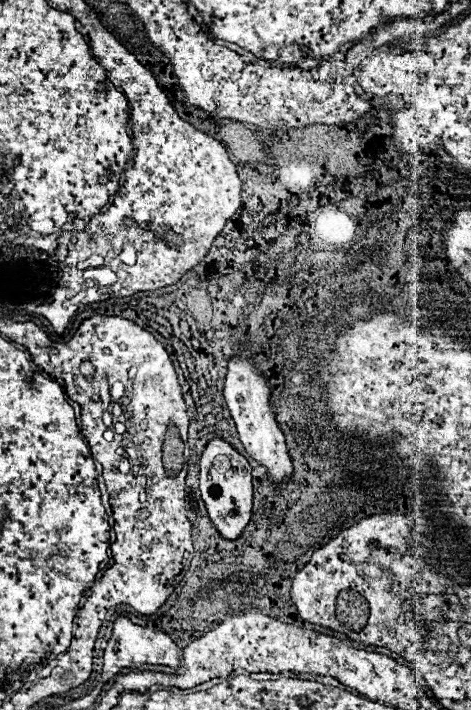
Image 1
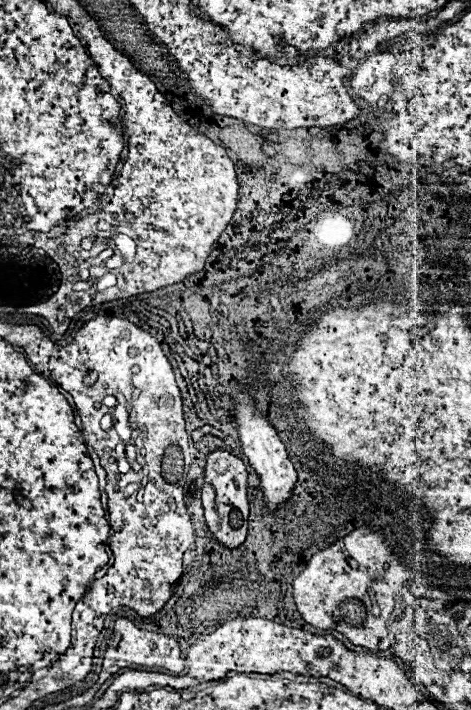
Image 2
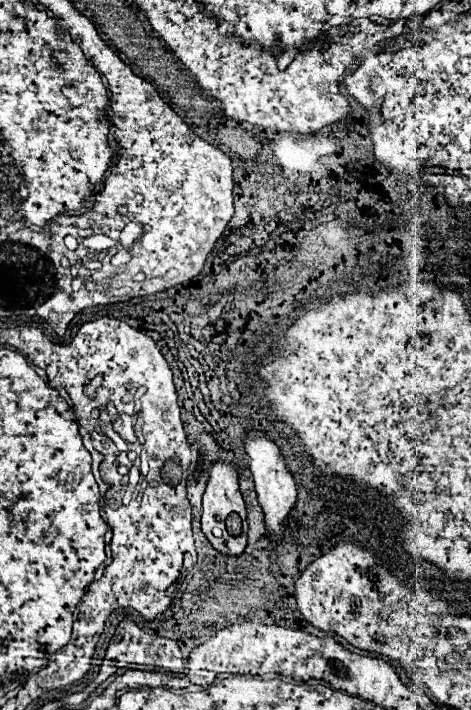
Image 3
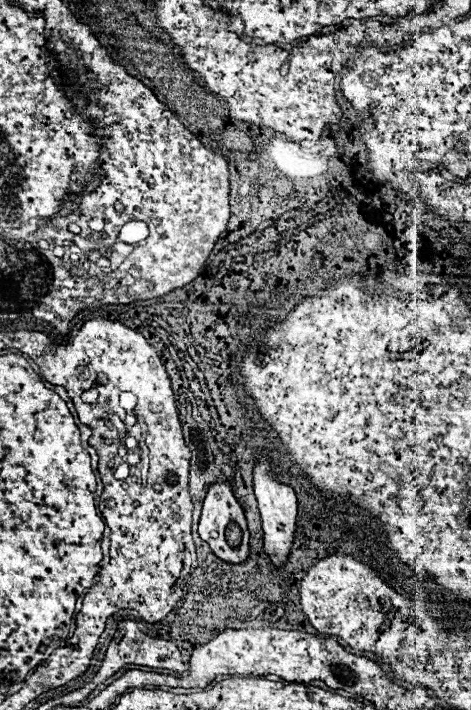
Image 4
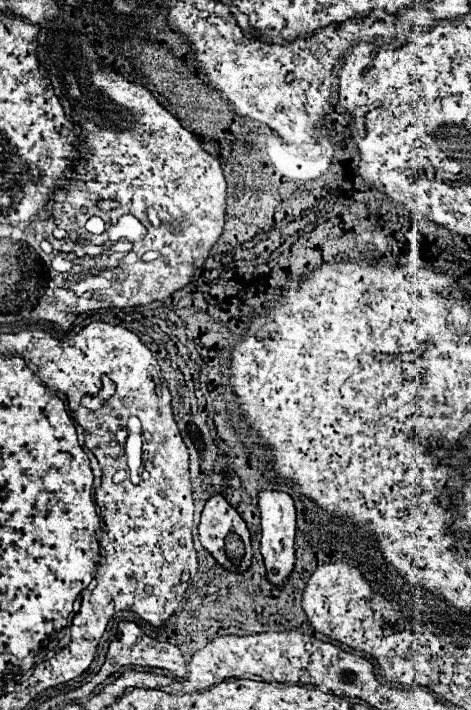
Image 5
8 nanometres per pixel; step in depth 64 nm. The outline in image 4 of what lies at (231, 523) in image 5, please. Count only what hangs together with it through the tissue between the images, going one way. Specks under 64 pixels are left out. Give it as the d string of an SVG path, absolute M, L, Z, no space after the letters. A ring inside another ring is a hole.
M224 478L224 480L220 480L220 482L214 482L214 484L210 486L208 494L204 496L198 532L200 532L200 538L202 538L204 542L208 542L208 546L212 548L212 552L214 552L218 558L222 558L222 560L226 560L226 562L230 562L230 564L238 564L238 562L244 562L244 560L248 558L248 528L246 528L244 510L242 510L242 506L240 506L240 502L236 500L236 496L234 496L234 492L232 492L232 482L230 482L228 478ZM232 520L238 522L240 528L242 528L242 532L244 532L244 538L242 538L240 546L236 546L236 548L228 546L226 536L224 536L224 530L226 530L226 526L228 526Z

